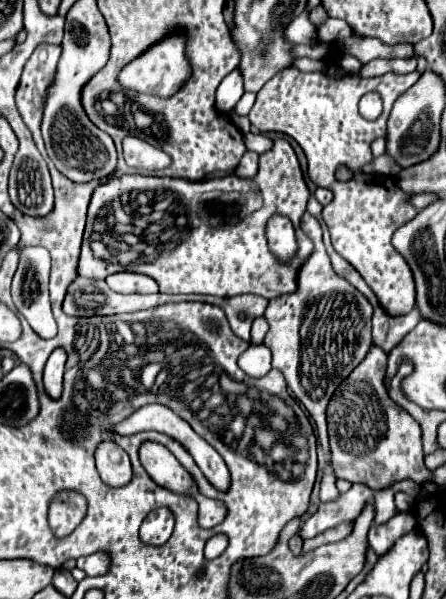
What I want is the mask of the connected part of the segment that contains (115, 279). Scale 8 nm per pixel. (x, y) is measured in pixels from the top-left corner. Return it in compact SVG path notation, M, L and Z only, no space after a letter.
M117 272L107 276L107 284L111 290L119 294L155 294L159 292L159 286L153 278L133 274L133 272Z

